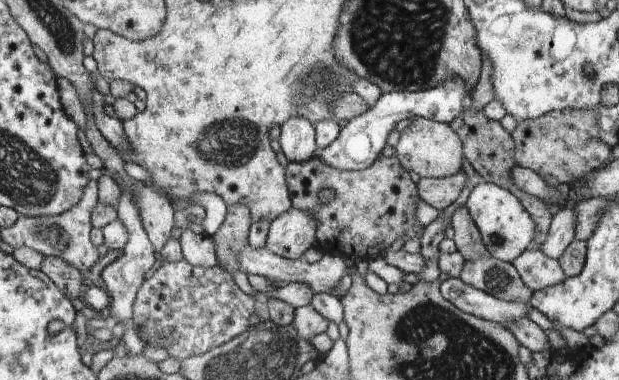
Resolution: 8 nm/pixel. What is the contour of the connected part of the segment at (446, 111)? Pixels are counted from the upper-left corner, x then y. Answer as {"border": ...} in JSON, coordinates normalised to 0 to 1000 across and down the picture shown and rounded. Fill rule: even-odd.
{"border":[[[730,205],[716,213],[716,221],[703,226],[703,232],[691,226],[690,237],[675,239],[632,239],[627,245],[617,245],[612,253],[612,263],[606,274],[596,282],[593,295],[569,311],[557,326],[553,350],[536,374],[528,389],[514,392],[507,405],[509,413],[515,416],[525,429],[532,429],[533,437],[548,442],[548,447],[586,447],[604,432],[606,424],[616,411],[616,395],[622,389],[625,379],[625,358],[628,350],[645,334],[645,324],[654,316],[666,316],[669,308],[683,308],[688,313],[703,316],[706,321],[716,321],[727,329],[735,311],[742,308],[742,300],[748,297],[748,289],[758,282],[761,271],[764,239],[748,216],[745,205]]]}

